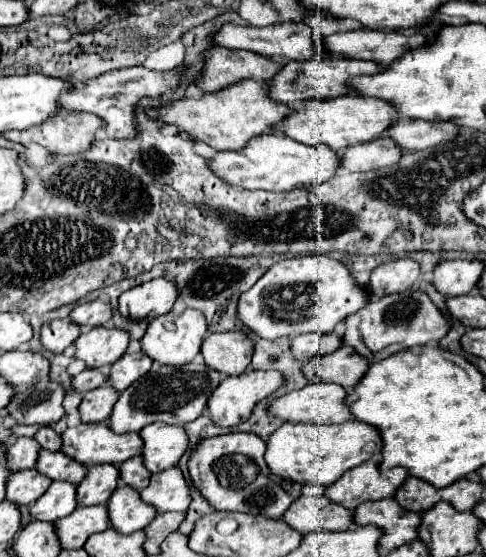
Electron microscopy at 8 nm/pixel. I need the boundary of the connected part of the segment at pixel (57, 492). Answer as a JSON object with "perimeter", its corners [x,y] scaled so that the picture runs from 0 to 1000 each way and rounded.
{"perimeter":[[[109,865],[93,890],[84,890],[64,912],[60,923],[68,934],[84,937],[113,937],[117,930],[142,926],[158,908],[154,898],[154,873],[134,865]]]}

